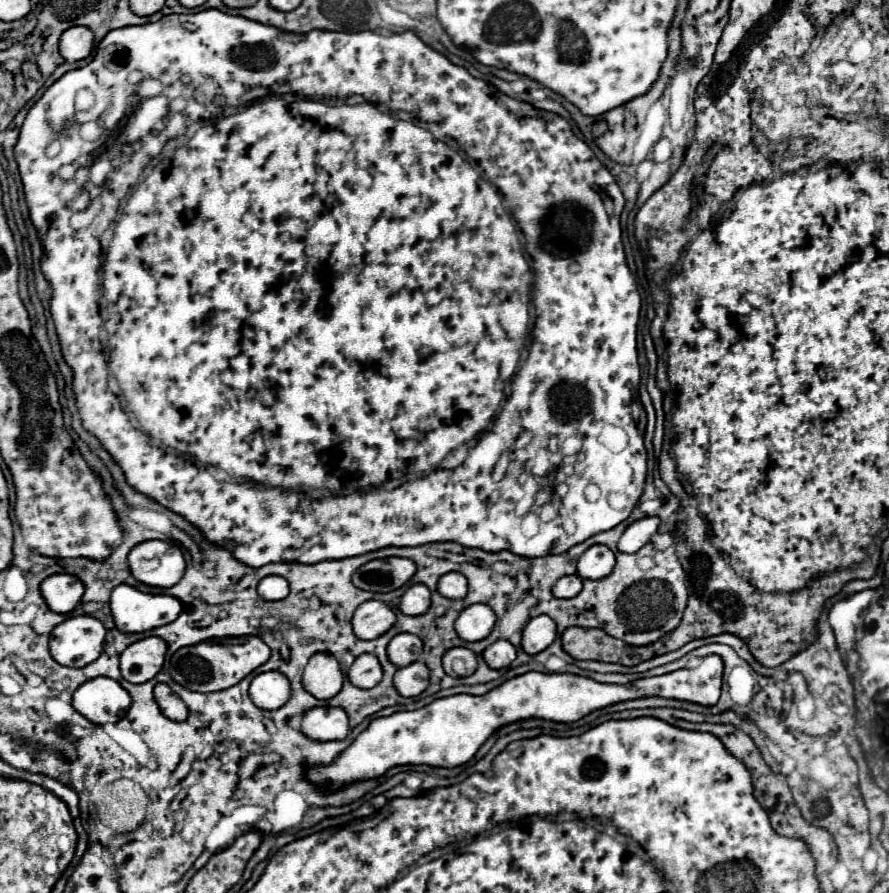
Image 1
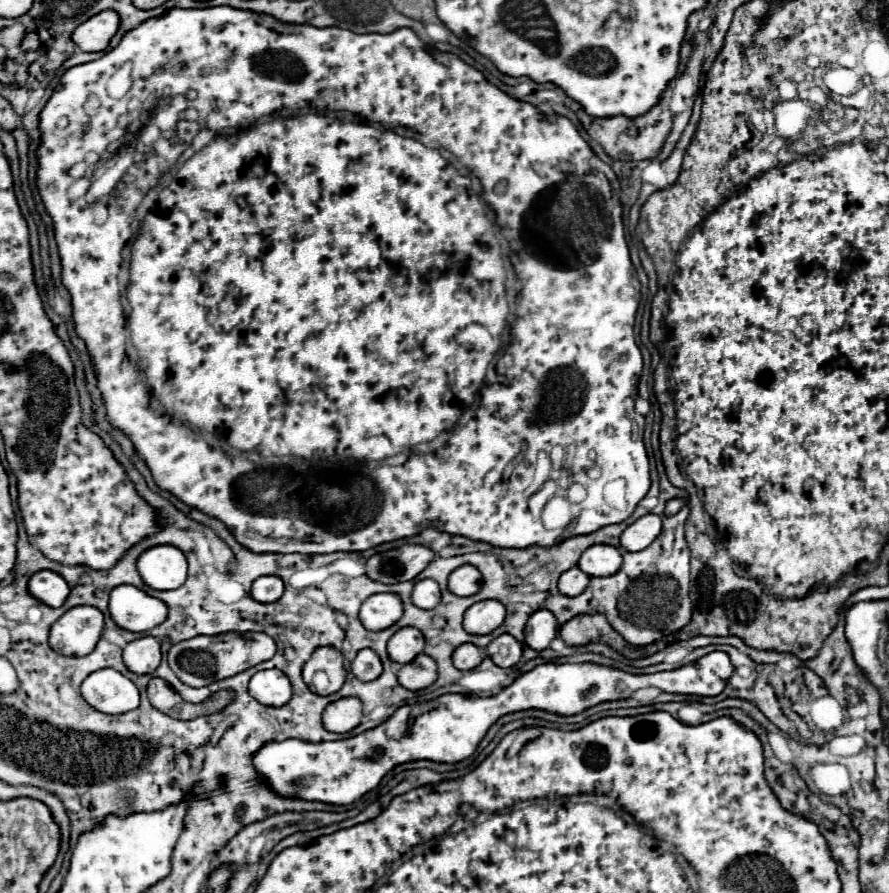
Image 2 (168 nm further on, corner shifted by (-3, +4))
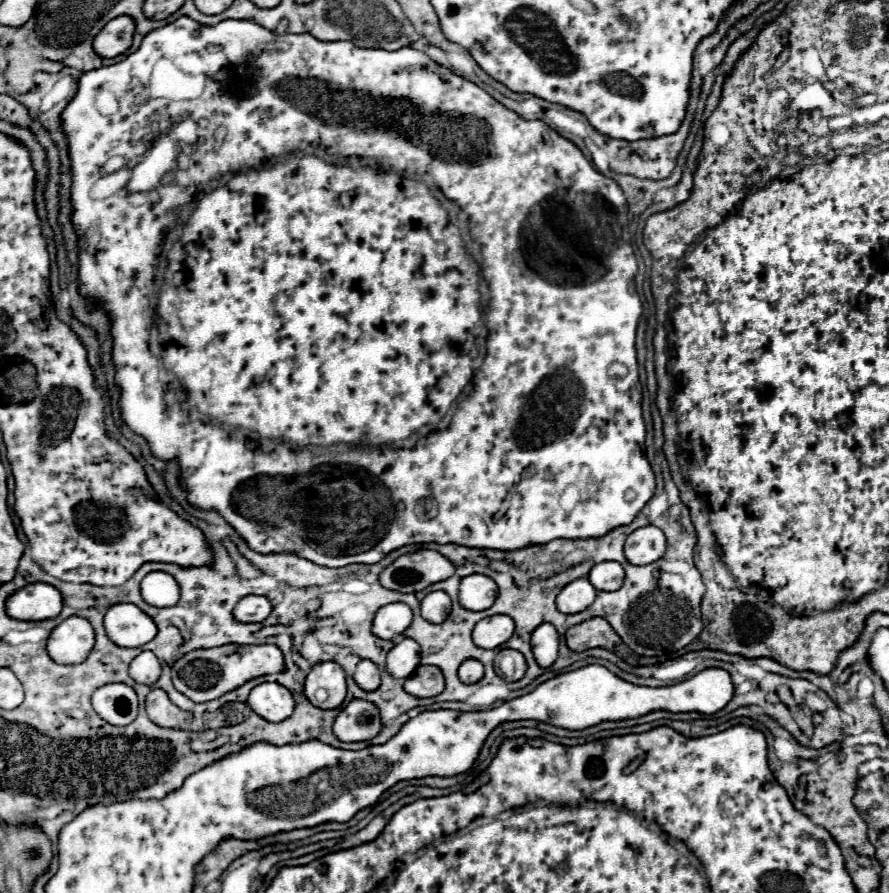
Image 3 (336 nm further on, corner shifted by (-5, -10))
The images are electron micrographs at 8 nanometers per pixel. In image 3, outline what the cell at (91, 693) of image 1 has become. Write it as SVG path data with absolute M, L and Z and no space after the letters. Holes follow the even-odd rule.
M108 683L94 691L92 707L112 725L128 725L136 719L138 699L132 687L124 683Z

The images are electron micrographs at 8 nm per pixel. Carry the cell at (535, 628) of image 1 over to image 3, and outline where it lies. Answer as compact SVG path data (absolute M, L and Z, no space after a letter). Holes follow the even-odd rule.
M542 623L532 633L532 651L534 651L536 663L544 669L556 661L556 657L558 657L558 633L556 633L554 625Z

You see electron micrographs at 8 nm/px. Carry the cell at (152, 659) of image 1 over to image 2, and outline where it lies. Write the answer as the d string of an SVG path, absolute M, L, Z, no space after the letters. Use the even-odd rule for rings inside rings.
M154 637L136 639L124 647L122 657L124 657L124 665L128 667L128 671L138 673L138 675L152 673L152 671L156 671L156 667L160 665L160 659L162 659L158 639L154 639Z

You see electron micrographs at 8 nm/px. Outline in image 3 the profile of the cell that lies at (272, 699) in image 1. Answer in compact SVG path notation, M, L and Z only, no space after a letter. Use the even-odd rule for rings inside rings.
M260 683L250 691L248 705L266 721L284 721L294 711L294 697L280 683Z

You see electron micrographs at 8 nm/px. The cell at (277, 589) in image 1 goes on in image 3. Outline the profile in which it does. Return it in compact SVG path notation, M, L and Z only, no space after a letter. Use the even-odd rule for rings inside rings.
M246 595L236 603L232 615L240 623L260 623L270 615L270 611L272 611L272 603L266 597Z

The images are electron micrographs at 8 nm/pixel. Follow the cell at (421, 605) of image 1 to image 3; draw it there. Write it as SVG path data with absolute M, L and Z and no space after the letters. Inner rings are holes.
M432 591L424 597L420 613L430 623L442 623L448 617L448 611L452 609L450 597L444 591Z

